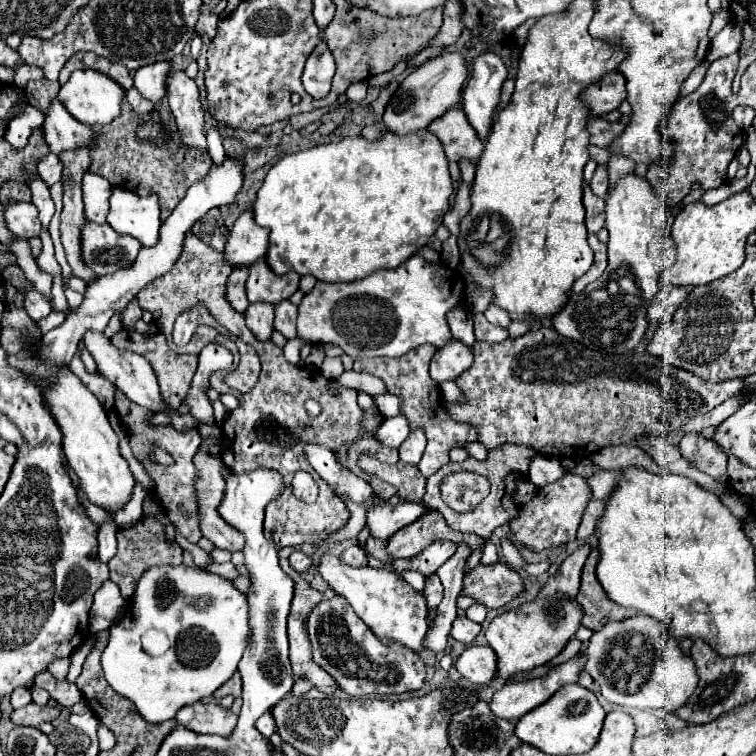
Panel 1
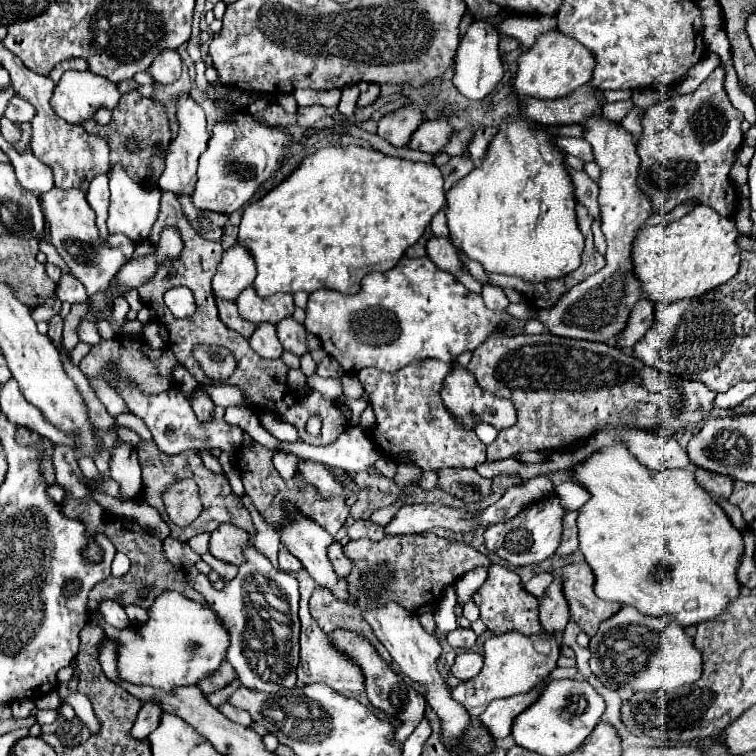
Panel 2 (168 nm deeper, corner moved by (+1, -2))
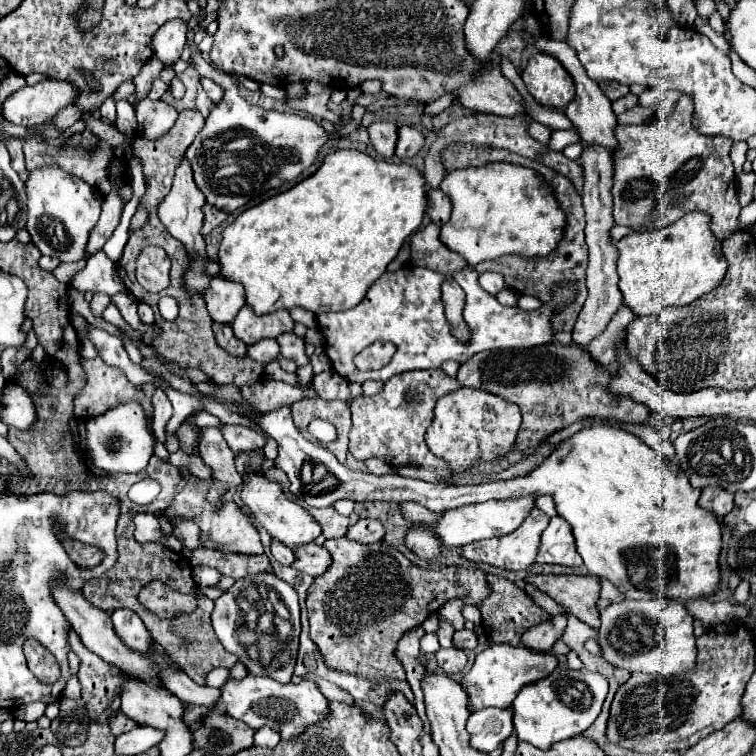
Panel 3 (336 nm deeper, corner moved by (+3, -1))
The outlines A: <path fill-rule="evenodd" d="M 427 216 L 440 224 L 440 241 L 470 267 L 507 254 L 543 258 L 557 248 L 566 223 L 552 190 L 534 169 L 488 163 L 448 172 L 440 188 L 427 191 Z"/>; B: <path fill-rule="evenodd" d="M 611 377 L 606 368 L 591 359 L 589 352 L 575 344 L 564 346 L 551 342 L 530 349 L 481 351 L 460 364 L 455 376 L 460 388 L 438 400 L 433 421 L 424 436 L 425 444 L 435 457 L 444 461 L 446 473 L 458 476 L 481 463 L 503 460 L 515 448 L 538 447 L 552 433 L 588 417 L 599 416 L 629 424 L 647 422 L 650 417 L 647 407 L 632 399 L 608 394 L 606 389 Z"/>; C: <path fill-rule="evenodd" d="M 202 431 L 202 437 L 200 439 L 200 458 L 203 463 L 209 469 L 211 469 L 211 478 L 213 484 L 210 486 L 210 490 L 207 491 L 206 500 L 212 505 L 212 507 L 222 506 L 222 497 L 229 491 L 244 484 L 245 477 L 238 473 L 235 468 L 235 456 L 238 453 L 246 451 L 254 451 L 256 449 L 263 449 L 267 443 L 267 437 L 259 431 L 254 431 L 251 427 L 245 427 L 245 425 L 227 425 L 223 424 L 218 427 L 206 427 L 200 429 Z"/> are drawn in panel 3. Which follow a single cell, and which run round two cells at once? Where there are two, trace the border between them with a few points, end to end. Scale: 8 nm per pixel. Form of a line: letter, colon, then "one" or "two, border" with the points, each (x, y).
A: two, border (439, 188), (447, 195), (451, 202), (449, 217), (441, 225)
B: two, border (460, 387), (486, 390), (518, 407), (521, 422), (515, 438), (516, 447)
C: two, border (220, 428), (224, 440), (235, 454)

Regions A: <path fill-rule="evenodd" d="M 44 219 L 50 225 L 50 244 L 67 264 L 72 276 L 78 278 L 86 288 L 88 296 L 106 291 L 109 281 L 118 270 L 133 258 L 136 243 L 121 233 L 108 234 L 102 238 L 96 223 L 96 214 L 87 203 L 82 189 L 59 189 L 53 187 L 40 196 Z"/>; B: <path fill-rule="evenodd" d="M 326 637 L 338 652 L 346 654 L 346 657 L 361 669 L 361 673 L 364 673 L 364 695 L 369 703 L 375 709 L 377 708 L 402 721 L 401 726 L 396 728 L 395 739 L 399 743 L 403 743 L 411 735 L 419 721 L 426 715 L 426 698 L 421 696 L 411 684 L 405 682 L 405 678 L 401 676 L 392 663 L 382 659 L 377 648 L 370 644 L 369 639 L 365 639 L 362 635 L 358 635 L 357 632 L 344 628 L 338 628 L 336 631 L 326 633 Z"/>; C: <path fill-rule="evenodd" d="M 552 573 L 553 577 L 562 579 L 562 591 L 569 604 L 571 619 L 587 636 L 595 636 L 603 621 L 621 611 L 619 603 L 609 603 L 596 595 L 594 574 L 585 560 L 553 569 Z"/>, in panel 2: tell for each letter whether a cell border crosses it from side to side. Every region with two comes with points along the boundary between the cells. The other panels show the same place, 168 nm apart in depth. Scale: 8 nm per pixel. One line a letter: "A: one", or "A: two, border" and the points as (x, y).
A: one
B: one
C: one

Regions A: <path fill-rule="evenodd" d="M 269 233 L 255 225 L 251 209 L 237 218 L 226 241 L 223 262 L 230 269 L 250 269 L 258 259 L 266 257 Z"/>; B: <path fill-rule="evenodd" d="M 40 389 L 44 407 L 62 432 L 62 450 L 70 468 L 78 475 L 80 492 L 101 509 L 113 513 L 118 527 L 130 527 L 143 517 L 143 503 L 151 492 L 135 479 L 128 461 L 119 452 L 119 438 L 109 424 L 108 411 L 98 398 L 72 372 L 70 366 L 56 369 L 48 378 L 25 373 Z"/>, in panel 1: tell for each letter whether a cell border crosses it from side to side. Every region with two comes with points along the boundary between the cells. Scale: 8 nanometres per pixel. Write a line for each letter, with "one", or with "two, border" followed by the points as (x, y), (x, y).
A: one
B: two, border (136, 480), (133, 483), (129, 498), (113, 513)

